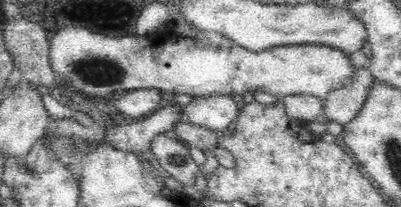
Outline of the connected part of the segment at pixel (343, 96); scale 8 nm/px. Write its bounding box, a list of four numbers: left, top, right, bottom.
[323,68,375,125]

